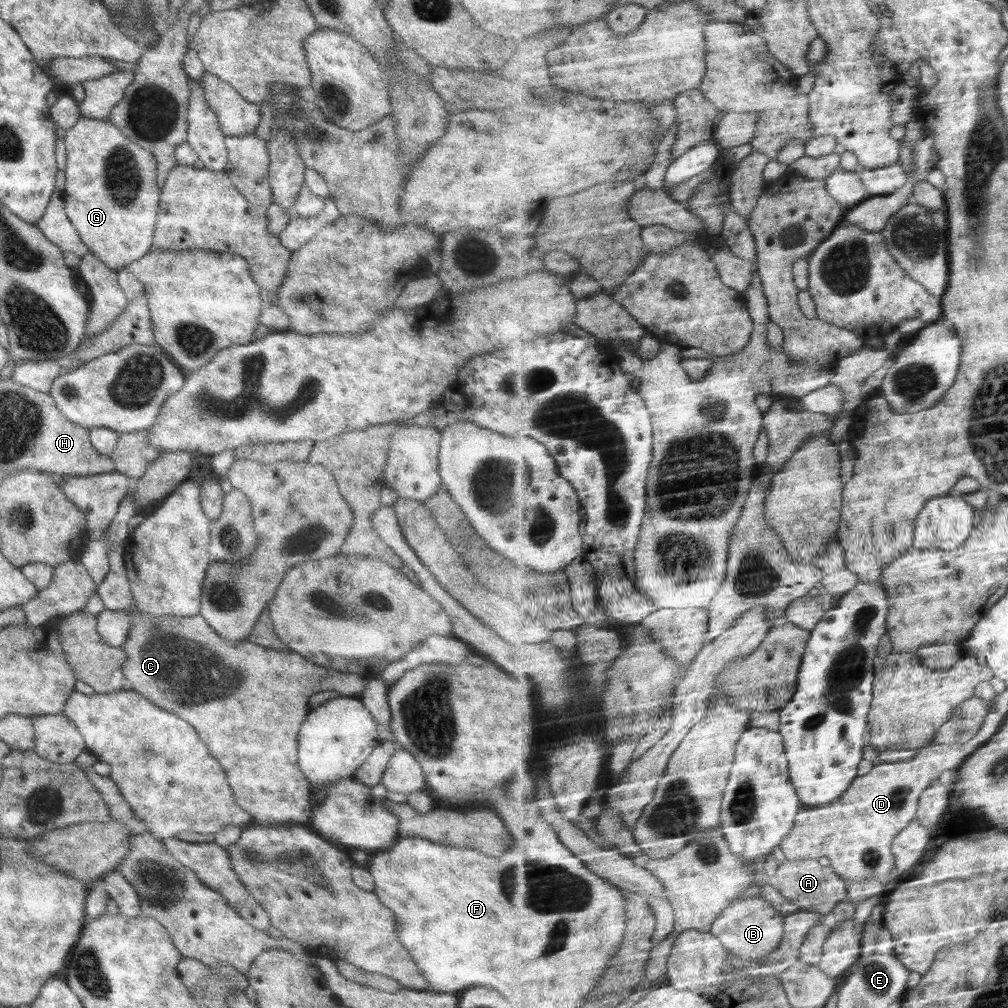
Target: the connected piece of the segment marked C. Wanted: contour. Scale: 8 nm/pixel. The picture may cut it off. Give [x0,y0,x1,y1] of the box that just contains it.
[42,471,367,826]

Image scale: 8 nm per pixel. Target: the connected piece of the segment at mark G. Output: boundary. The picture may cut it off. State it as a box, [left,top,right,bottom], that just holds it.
[62,117,160,270]

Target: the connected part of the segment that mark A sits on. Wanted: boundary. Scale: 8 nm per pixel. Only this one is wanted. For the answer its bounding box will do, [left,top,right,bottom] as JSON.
[774,859,848,915]

